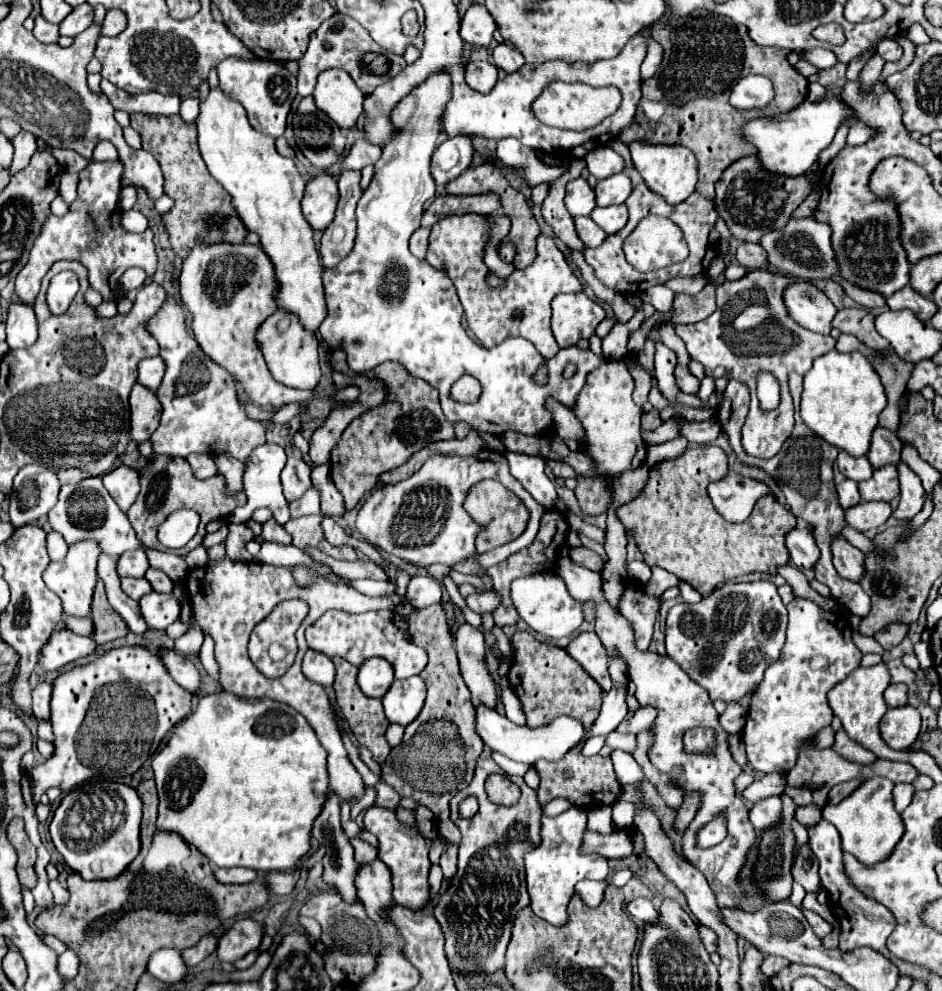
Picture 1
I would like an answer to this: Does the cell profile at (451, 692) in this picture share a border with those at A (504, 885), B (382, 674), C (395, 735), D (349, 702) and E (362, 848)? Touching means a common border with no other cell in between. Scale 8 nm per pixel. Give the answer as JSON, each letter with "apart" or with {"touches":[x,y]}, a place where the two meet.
{"A":{"touches":[453,796]},"B":"apart","C":{"touches":[401,739]},"D":{"touches":[387,757]},"E":"apart"}

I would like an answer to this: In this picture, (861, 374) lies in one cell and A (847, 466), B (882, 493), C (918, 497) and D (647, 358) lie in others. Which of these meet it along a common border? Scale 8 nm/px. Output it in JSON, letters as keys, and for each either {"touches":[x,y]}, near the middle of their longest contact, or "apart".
{"A":{"touches":[851,454]},"B":"apart","C":"apart","D":"apart"}

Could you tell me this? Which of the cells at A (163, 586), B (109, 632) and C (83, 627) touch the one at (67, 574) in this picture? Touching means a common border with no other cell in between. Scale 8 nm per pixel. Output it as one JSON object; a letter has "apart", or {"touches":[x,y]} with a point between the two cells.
{"A":"apart","B":{"touches":[92,597]},"C":{"touches":[77,616]}}

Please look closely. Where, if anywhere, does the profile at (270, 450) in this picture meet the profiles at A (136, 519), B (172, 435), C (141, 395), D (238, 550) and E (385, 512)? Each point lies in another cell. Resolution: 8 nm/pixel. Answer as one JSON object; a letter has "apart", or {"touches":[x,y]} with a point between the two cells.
{"A":{"touches":[240,505]},"B":{"touches":[253,449]},"C":"apart","D":{"touches":[236,522]},"E":"apart"}

